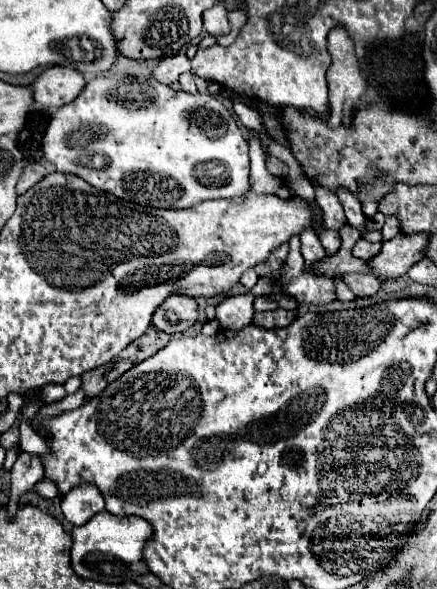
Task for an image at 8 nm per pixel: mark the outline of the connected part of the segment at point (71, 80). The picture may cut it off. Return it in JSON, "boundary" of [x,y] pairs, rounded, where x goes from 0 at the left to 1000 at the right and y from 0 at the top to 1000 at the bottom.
{"boundary":[[[117,112],[85,129],[76,143],[76,163],[80,173],[94,177],[112,194],[121,194],[130,183],[167,173],[185,160],[195,143],[199,139],[185,122],[153,112]]]}

